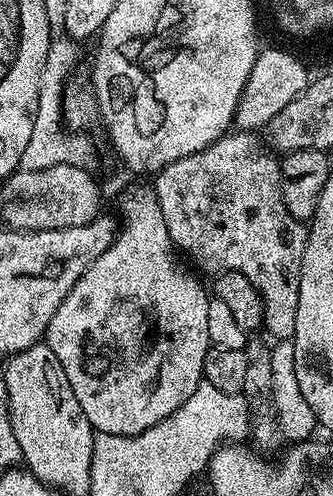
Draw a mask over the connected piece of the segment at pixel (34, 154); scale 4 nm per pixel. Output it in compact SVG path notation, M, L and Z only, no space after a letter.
M60 36L53 37L46 56L46 68L42 72L42 84L38 92L38 116L34 116L34 132L30 135L30 144L26 144L26 152L22 152L20 169L41 170L58 164L85 168L93 165L91 162L96 158L95 144L85 137L85 133L62 128L65 125L64 87L73 77L72 69L76 66L76 57L79 54L79 48L70 39L60 38Z

